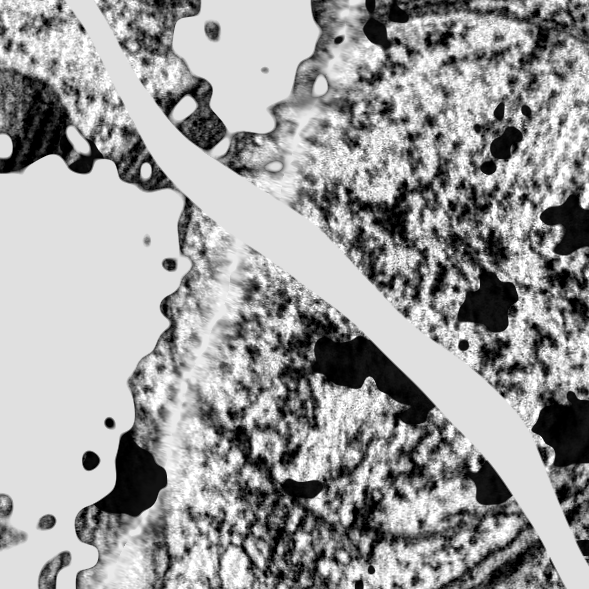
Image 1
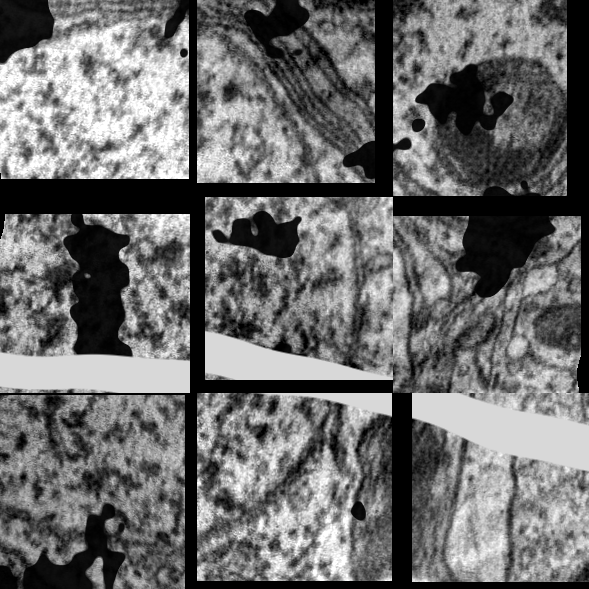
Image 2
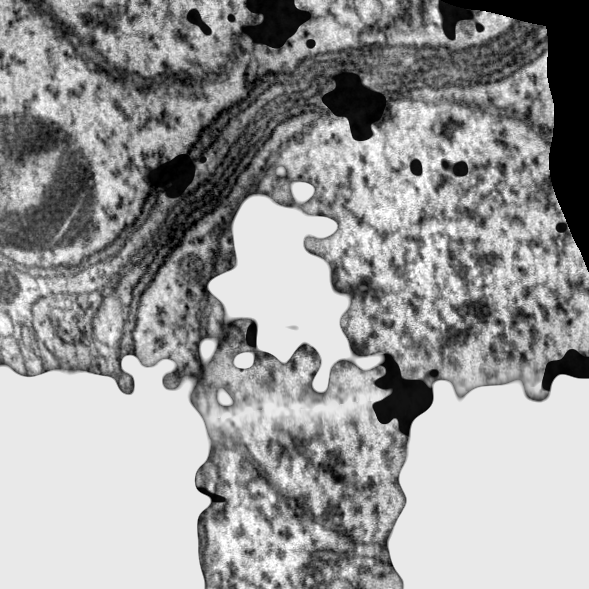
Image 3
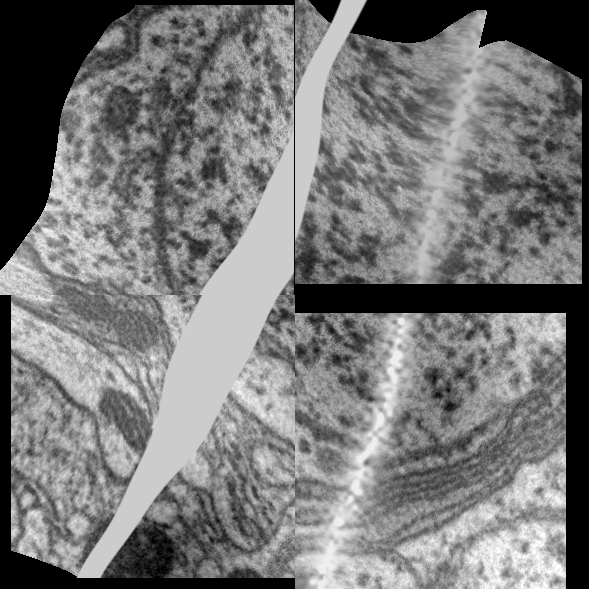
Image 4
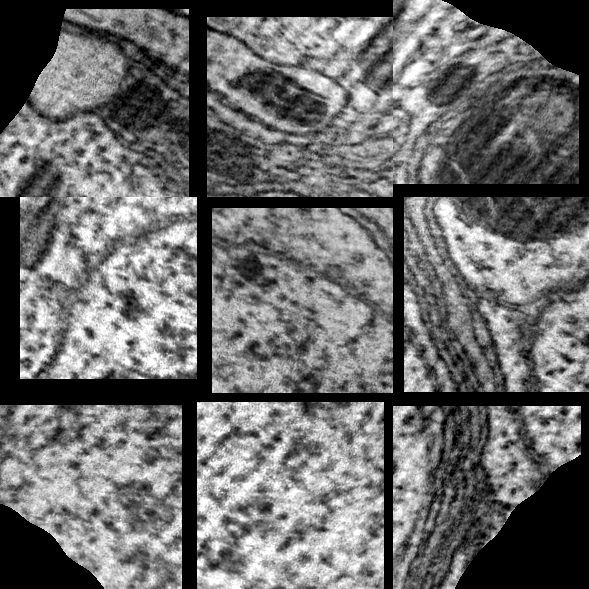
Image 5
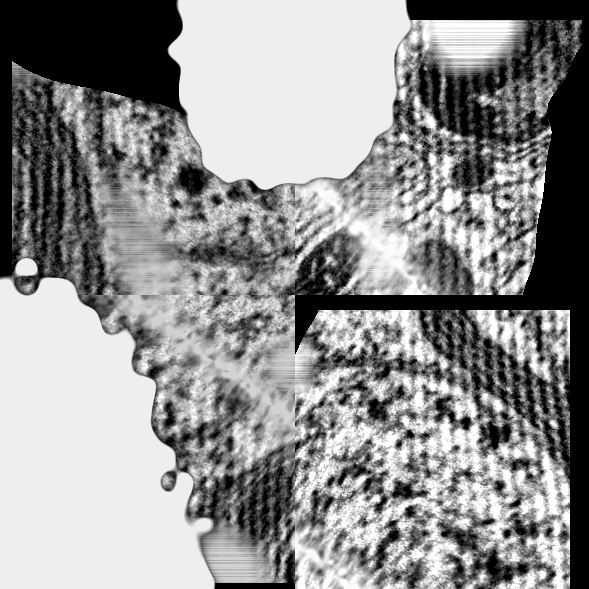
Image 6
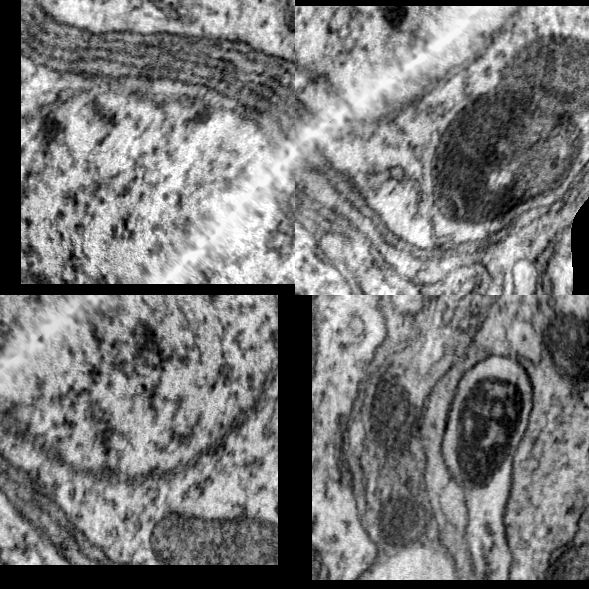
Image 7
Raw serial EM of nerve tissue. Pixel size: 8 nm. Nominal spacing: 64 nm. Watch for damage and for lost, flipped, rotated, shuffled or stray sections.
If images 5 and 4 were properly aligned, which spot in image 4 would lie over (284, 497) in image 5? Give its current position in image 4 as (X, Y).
(471, 251)

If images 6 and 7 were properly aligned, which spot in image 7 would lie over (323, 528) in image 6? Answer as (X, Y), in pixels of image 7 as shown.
(92, 277)

